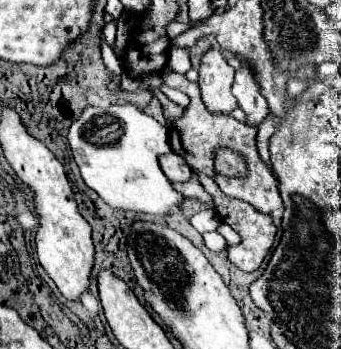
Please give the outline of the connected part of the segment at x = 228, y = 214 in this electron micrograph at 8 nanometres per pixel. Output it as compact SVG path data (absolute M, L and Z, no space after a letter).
M200 174L198 180L200 180L200 184L204 186L204 190L212 196L214 208L216 208L216 214L220 216L220 220L226 222L226 224L230 224L230 226L242 236L242 242L240 242L238 246L230 246L230 248L228 248L228 260L230 260L234 266L238 266L240 270L246 270L246 272L258 270L258 266L260 266L262 260L266 258L266 254L268 254L268 250L270 250L270 246L272 246L272 242L274 242L274 238L276 238L276 232L278 232L276 226L274 226L274 222L272 222L272 218L270 218L268 214L258 212L256 208L252 208L252 204L248 204L248 202L244 202L244 200L224 196L224 194L220 192L220 188L214 184L214 180L210 180L206 174Z

